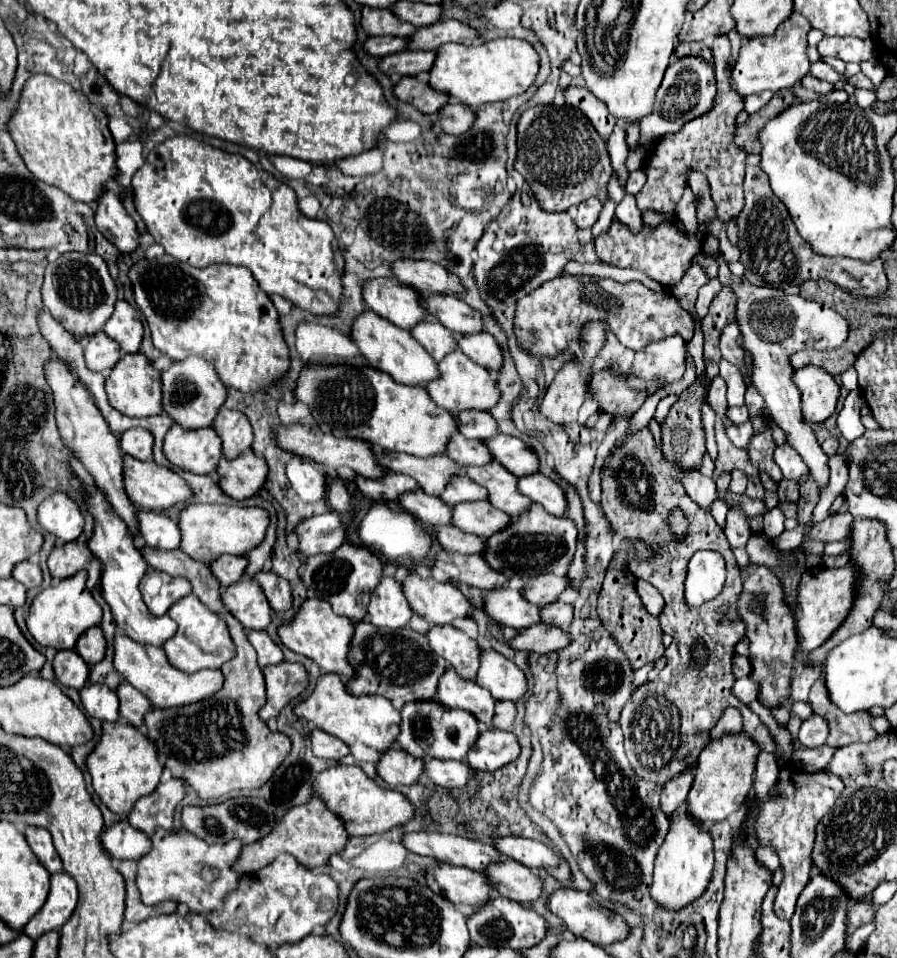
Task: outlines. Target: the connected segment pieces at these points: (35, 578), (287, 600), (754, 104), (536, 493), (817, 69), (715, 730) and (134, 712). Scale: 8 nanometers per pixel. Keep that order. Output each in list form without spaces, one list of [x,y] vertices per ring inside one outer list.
[[[22,561],[22,563],[18,563],[18,565],[14,567],[12,577],[14,577],[16,581],[20,581],[26,589],[38,587],[38,585],[42,583],[42,569],[40,569],[36,563],[32,563],[32,561]]]
[[[264,571],[258,573],[254,579],[264,589],[274,611],[286,613],[292,609],[292,589],[290,589],[288,581],[284,581],[276,573],[264,573]]]
[[[763,91],[762,93],[749,95],[744,97],[744,110],[753,114],[766,105],[774,96],[771,91]]]
[[[534,473],[518,479],[518,489],[530,497],[534,503],[540,503],[550,515],[562,517],[568,513],[568,499],[564,491],[542,473]]]
[[[818,61],[818,63],[812,63],[812,75],[818,77],[818,79],[824,79],[824,81],[830,81],[830,83],[838,83],[842,77],[838,71],[834,71],[828,63],[824,61]]]
[[[728,707],[724,711],[724,715],[720,717],[720,721],[712,727],[710,731],[711,739],[718,739],[724,733],[737,733],[742,729],[742,716],[740,711],[733,707]]]
[[[126,681],[116,689],[116,693],[120,699],[120,715],[134,727],[142,727],[144,713],[148,713],[148,709],[152,709],[150,701],[138,689],[128,685]]]

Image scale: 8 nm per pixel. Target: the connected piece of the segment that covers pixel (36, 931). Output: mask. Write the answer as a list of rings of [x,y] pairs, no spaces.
[[[56,873],[52,875],[52,887],[48,901],[44,903],[44,909],[28,921],[24,927],[24,933],[36,941],[36,937],[60,929],[72,915],[74,907],[78,901],[78,891],[76,891],[76,881],[68,873]]]

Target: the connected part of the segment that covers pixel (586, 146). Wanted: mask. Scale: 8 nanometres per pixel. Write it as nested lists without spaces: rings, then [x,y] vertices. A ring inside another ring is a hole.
[[[566,107],[536,113],[530,109],[518,119],[516,171],[530,183],[542,209],[566,211],[594,195],[604,201],[612,165],[604,149],[604,141],[580,111]]]

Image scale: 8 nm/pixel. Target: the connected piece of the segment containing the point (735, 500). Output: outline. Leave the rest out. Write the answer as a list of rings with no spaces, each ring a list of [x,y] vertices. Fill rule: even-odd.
[[[729,489],[726,492],[726,503],[728,506],[738,505],[738,507],[744,511],[744,514],[750,518],[759,514],[764,514],[766,511],[763,500],[751,499],[746,494],[735,494]]]

